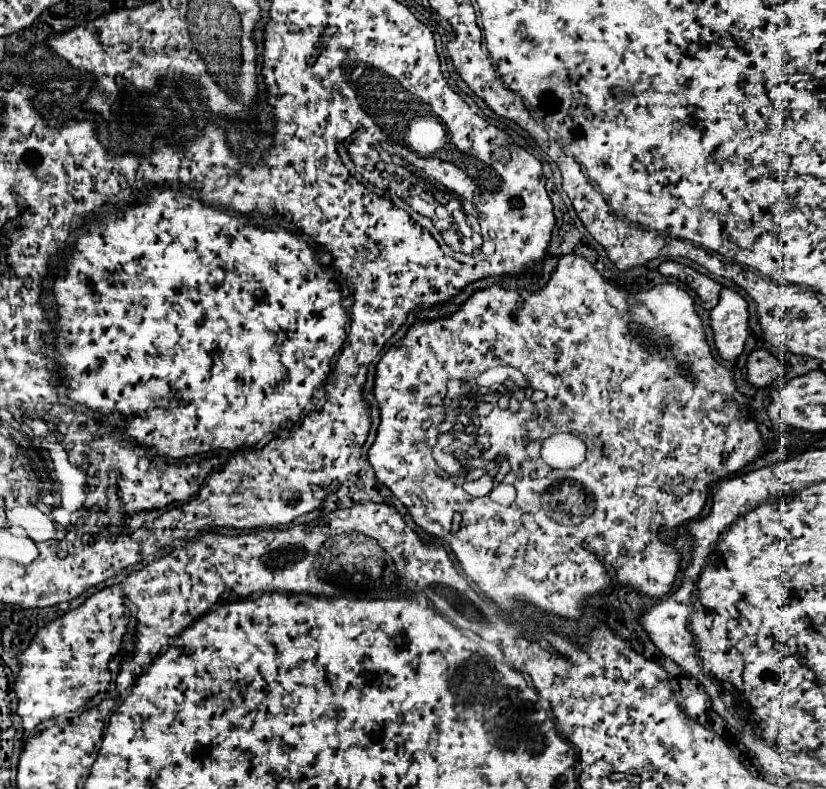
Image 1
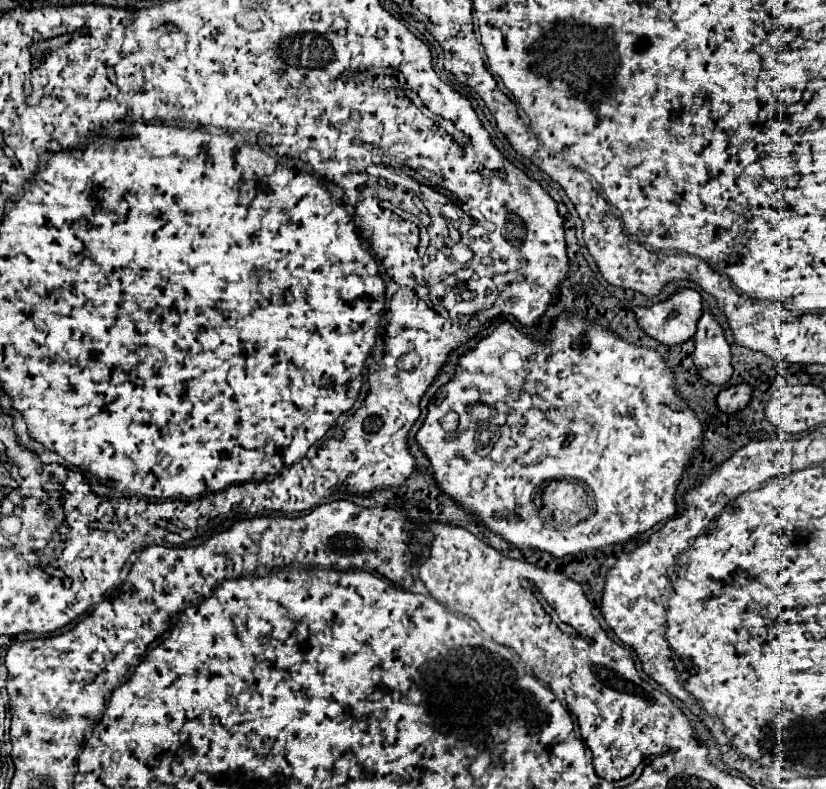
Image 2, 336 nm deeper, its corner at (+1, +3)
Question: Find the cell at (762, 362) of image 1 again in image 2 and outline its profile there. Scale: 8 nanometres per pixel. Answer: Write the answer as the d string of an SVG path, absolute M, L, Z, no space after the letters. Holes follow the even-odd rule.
M745 382L737 384L737 386L731 386L731 388L725 388L723 392L719 392L717 396L717 406L723 410L723 412L737 412L741 408L747 406L747 402L751 400L751 394L753 394L753 388Z

